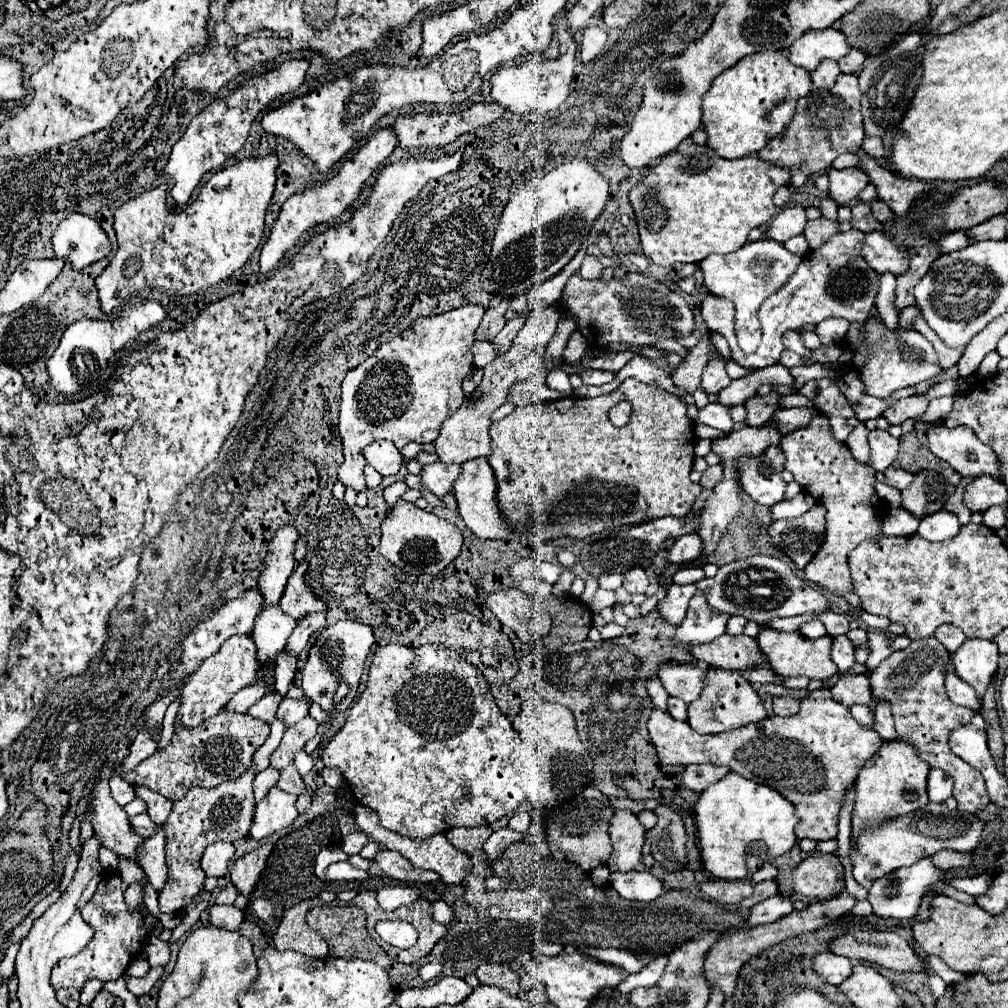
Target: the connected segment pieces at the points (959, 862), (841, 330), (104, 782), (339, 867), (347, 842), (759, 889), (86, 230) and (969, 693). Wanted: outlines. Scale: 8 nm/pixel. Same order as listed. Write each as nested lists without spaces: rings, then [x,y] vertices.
[[[941,850],[941,852],[937,852],[931,860],[935,862],[935,866],[939,868],[939,870],[951,870],[951,868],[969,868],[971,866],[971,858],[972,852],[965,852],[961,854],[961,852],[953,852],[953,850]]]
[[[829,318],[823,320],[817,328],[819,338],[823,344],[841,344],[841,340],[847,336],[851,322],[843,320],[843,318]]]
[[[111,772],[105,774],[95,788],[93,816],[91,816],[93,830],[103,840],[105,848],[115,852],[119,858],[139,862],[139,848],[145,842],[145,838],[133,832],[133,826],[129,824],[129,816],[125,814],[123,806],[119,806],[111,798],[109,778]]]
[[[337,862],[327,868],[329,880],[365,880],[369,878],[369,872],[355,868],[351,862]]]
[[[351,834],[351,836],[345,836],[343,838],[343,844],[341,844],[341,848],[351,856],[351,854],[359,854],[361,852],[361,848],[367,844],[367,836],[365,834]]]
[[[775,880],[759,882],[759,884],[755,884],[753,896],[751,896],[751,898],[745,898],[745,900],[741,902],[741,906],[743,906],[743,908],[751,908],[751,906],[759,904],[761,900],[765,900],[765,898],[769,898],[769,896],[775,896],[775,894],[777,894],[777,884],[775,884]]]
[[[71,214],[65,218],[57,226],[51,244],[55,256],[67,260],[73,270],[83,270],[111,252],[103,228],[83,214]]]
[[[949,662],[949,666],[947,666],[945,688],[947,688],[947,696],[949,696],[955,704],[961,704],[961,706],[973,708],[975,712],[979,710],[981,702],[979,702],[979,698],[977,698],[975,690],[973,690],[969,684],[961,682],[961,678],[959,678],[959,676],[955,676],[955,672],[953,672],[953,662]]]

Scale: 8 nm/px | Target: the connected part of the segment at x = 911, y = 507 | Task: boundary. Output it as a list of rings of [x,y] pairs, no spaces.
[[[923,470],[915,474],[913,484],[903,490],[901,506],[915,518],[925,518],[939,512],[953,494],[953,490],[955,488],[939,472]]]

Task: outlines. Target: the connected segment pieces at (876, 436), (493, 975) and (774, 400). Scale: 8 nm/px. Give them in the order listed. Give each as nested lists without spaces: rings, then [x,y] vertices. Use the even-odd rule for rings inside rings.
[[[871,430],[869,446],[871,446],[871,458],[869,458],[871,468],[875,468],[877,472],[885,472],[897,456],[899,438],[895,438],[883,430]]]
[[[485,963],[477,968],[475,974],[481,984],[495,984],[511,994],[519,992],[519,974],[506,963]]]
[[[775,390],[767,396],[753,396],[745,402],[747,408],[747,422],[749,426],[763,426],[771,420],[771,416],[775,414],[775,410],[779,408],[779,398],[781,394],[777,394]]]

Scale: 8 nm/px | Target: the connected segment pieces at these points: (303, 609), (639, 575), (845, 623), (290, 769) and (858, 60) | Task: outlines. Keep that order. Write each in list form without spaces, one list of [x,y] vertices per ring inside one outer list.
[[[301,562],[295,568],[295,572],[291,574],[291,578],[285,586],[283,598],[279,602],[283,612],[289,612],[289,616],[293,616],[295,620],[299,620],[301,616],[307,616],[309,612],[325,612],[327,610],[327,604],[309,590],[309,586],[305,582],[305,570],[307,570],[305,562]]]
[[[633,568],[623,576],[623,588],[629,594],[645,594],[645,590],[649,588],[649,578],[647,572],[643,568]]]
[[[827,610],[827,612],[821,612],[821,614],[813,614],[813,616],[819,618],[827,626],[829,636],[839,636],[839,634],[849,632],[849,620],[843,614],[835,614],[835,612]]]
[[[289,764],[285,770],[281,770],[281,780],[277,782],[277,788],[281,788],[283,792],[289,792],[293,796],[301,796],[307,790],[307,784],[301,780],[301,776],[297,776],[295,764]]]
[[[851,50],[845,58],[841,58],[839,60],[839,68],[843,70],[843,72],[847,72],[847,74],[855,74],[855,72],[859,72],[861,70],[861,66],[863,66],[863,62],[865,62],[865,54],[861,52],[861,50]]]

